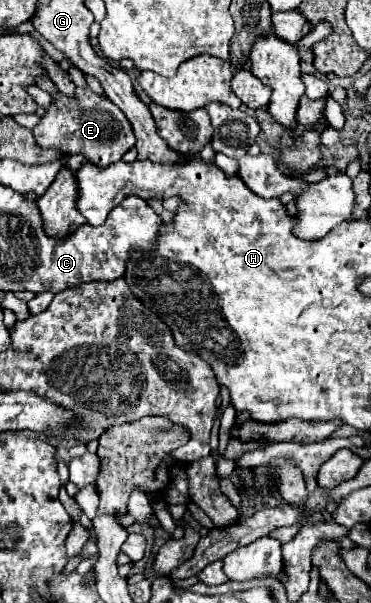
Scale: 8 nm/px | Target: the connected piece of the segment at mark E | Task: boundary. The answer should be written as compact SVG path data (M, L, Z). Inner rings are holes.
M78 88L74 100L66 100L60 92L54 94L54 104L46 110L46 116L32 128L32 132L42 148L58 148L66 154L84 154L90 162L102 168L122 160L122 156L136 144L134 130L124 112L108 98L94 94L90 88Z

